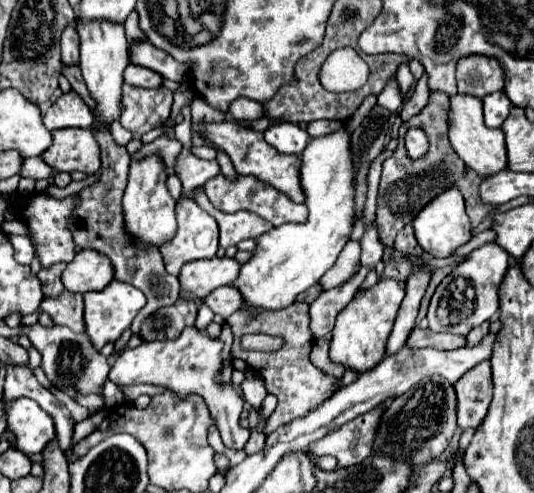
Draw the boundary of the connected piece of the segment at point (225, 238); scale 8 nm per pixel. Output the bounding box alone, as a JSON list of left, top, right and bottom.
[196,191,272,249]

